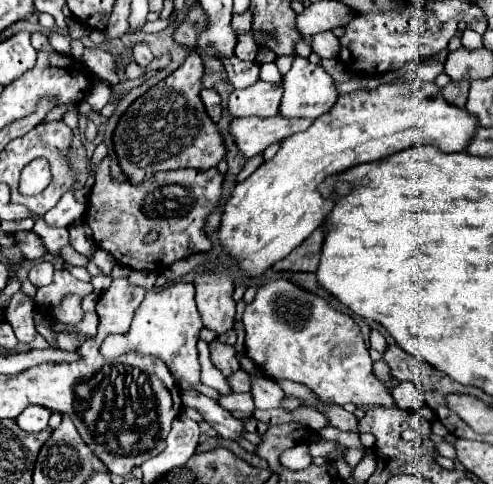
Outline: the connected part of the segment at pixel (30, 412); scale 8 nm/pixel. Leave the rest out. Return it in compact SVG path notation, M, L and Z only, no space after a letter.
M26 407L24 413L20 413L20 417L16 417L16 423L20 425L20 429L28 431L28 433L40 433L42 429L48 427L48 419L50 419L52 411L48 411L48 407Z

